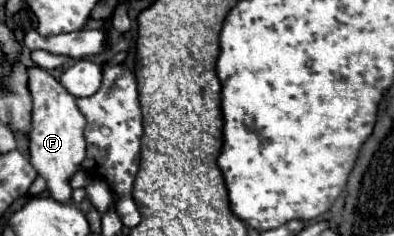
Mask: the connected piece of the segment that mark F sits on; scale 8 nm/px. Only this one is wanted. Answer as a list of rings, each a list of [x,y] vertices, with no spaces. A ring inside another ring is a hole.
[[[37,65],[29,67],[29,93],[33,97],[33,129],[29,135],[31,163],[41,177],[47,181],[47,189],[53,199],[61,203],[71,201],[69,177],[79,169],[85,159],[85,117],[75,105],[75,97],[47,71]]]

